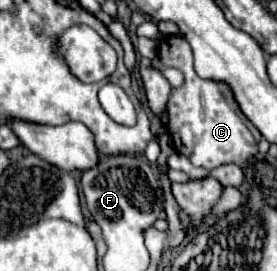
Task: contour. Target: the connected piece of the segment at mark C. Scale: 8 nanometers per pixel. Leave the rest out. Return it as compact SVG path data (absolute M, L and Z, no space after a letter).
M180 35L164 37L158 47L158 57L164 65L176 67L184 73L184 83L178 89L172 89L168 101L170 123L166 127L174 151L186 155L196 167L214 169L226 163L244 165L256 153L256 139L236 113L230 87L222 81L210 81L196 75L192 65L192 49Z

